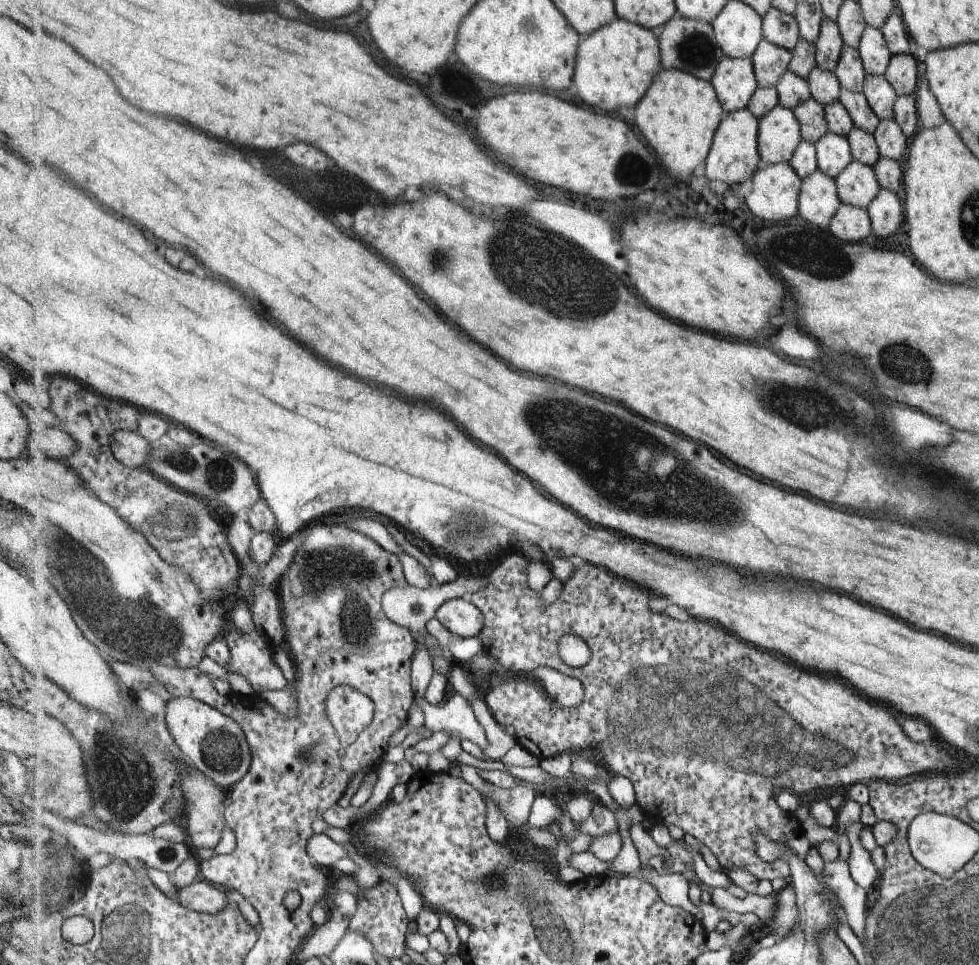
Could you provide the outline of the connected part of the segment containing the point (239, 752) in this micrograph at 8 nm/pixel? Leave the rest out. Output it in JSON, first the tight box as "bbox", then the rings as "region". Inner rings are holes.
{"bbox":[166,697,251,791],"region":[[[193,697],[172,698],[167,703],[166,716],[172,742],[176,743],[184,756],[207,778],[211,778],[219,788],[228,791],[235,782],[239,782],[243,776],[248,775],[249,766],[251,766],[251,748],[247,744],[244,729],[233,718]]]}

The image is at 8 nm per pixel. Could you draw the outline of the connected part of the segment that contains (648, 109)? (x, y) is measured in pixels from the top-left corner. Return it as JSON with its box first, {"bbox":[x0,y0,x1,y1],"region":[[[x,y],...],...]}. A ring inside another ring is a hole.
{"bbox":[633,69,725,180],"region":[[[664,69],[653,80],[644,99],[637,104],[633,122],[639,126],[645,142],[657,152],[671,176],[689,180],[697,166],[706,164],[717,128],[724,120],[725,110],[711,81],[699,79],[678,69]]]}

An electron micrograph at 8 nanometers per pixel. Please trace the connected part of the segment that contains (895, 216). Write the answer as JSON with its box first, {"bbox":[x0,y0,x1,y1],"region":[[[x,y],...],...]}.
{"bbox":[868,188,903,236],"region":[[[880,188],[879,195],[868,207],[868,212],[875,236],[891,236],[903,220],[901,204],[897,196],[888,189]]]}

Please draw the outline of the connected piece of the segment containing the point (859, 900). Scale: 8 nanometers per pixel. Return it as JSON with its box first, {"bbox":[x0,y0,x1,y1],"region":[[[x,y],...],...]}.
{"bbox":[823,860,870,942],"region":[[[845,860],[827,862],[823,876],[827,878],[827,886],[831,886],[831,890],[839,896],[845,922],[849,924],[860,942],[867,942],[867,938],[865,938],[867,894],[870,890],[861,888],[853,880],[853,876],[849,872],[849,862],[845,862]]]}

